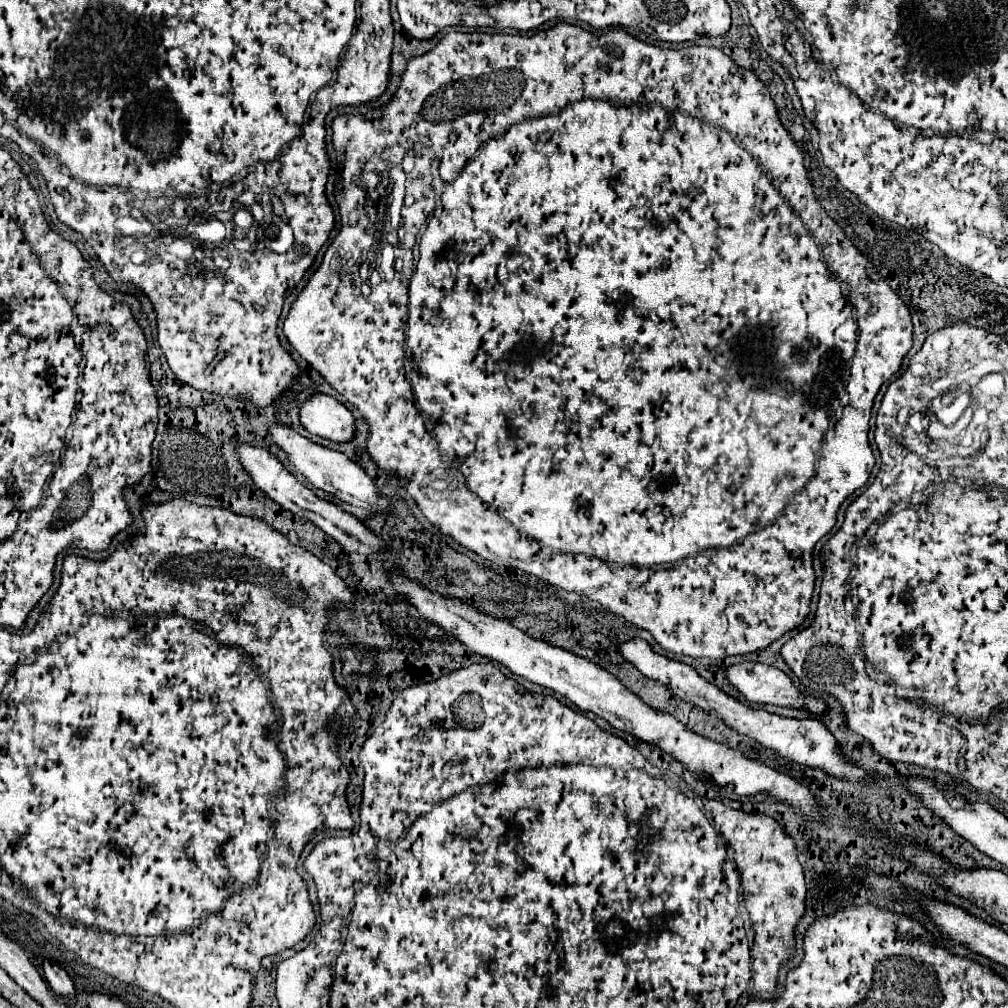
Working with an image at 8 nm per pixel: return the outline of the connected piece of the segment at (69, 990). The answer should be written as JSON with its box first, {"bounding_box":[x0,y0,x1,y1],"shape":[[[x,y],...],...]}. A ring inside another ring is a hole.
{"bounding_box":[43,959,75,997],"shape":[[[43,959],[43,977],[57,995],[63,995],[63,997],[75,995],[73,981],[69,979],[67,971],[61,965],[57,965],[53,959]]]}

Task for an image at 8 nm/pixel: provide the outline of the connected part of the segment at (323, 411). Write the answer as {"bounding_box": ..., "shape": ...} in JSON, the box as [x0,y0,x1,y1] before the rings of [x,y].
{"bounding_box":[301,395,355,443],"shape":[[[313,395],[301,407],[303,427],[323,439],[335,443],[347,443],[355,437],[355,417],[329,395]]]}

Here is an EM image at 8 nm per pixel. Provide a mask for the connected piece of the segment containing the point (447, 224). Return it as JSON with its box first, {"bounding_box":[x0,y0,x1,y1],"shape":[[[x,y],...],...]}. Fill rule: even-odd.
{"bounding_box":[283,23,913,659],"shape":[[[559,23],[531,37],[449,31],[433,51],[413,57],[407,63],[395,99],[397,101],[393,101],[393,105],[374,109],[365,115],[355,115],[363,119],[378,117],[371,119],[375,139],[375,169],[385,175],[389,167],[381,155],[393,153],[393,157],[397,157],[397,147],[404,147],[407,153],[410,148],[407,137],[423,137],[425,145],[437,149],[437,157],[441,161],[439,173],[443,173],[443,181],[447,185],[447,189],[443,189],[443,197],[439,197],[439,205],[435,205],[435,213],[429,217],[427,229],[421,235],[421,255],[411,285],[409,277],[413,271],[413,245],[403,243],[401,251],[399,237],[395,237],[399,229],[391,227],[391,209],[387,213],[391,197],[387,197],[387,193],[371,193],[371,189],[367,189],[367,193],[335,193],[337,203],[341,203],[339,209],[343,227],[329,245],[321,267],[309,279],[283,323],[283,333],[287,335],[291,347],[297,349],[297,353],[313,369],[329,379],[329,385],[347,397],[347,401],[367,419],[371,427],[367,451],[377,467],[389,475],[396,475],[399,483],[417,501],[423,515],[443,533],[455,537],[455,541],[463,547],[487,561],[517,567],[549,581],[559,589],[573,591],[601,603],[611,613],[621,615],[629,623],[649,631],[653,639],[671,653],[707,659],[747,655],[767,649],[787,631],[797,629],[809,615],[809,603],[815,589],[813,547],[833,529],[841,503],[855,489],[867,483],[875,465],[867,439],[871,407],[879,387],[901,369],[901,361],[913,345],[913,325],[909,309],[905,309],[903,301],[895,295],[889,283],[879,277],[879,273],[873,273],[873,265],[861,257],[861,251],[857,251],[839,223],[833,221],[817,203],[803,165],[803,153],[793,135],[781,125],[777,105],[771,99],[765,83],[755,73],[741,71],[731,57],[715,47],[661,49],[635,39],[623,29],[613,29],[599,35],[577,25]],[[422,106],[431,107],[431,121],[421,116]],[[575,117],[579,117],[579,129],[571,129],[571,121],[575,121]],[[767,175],[781,181],[779,191],[775,185],[771,185]],[[845,385],[849,405],[843,405],[843,410],[847,406],[843,417],[834,416],[831,401],[837,399],[837,393],[845,393]],[[439,449],[455,459],[461,471],[451,463],[445,463],[439,457]]]}

